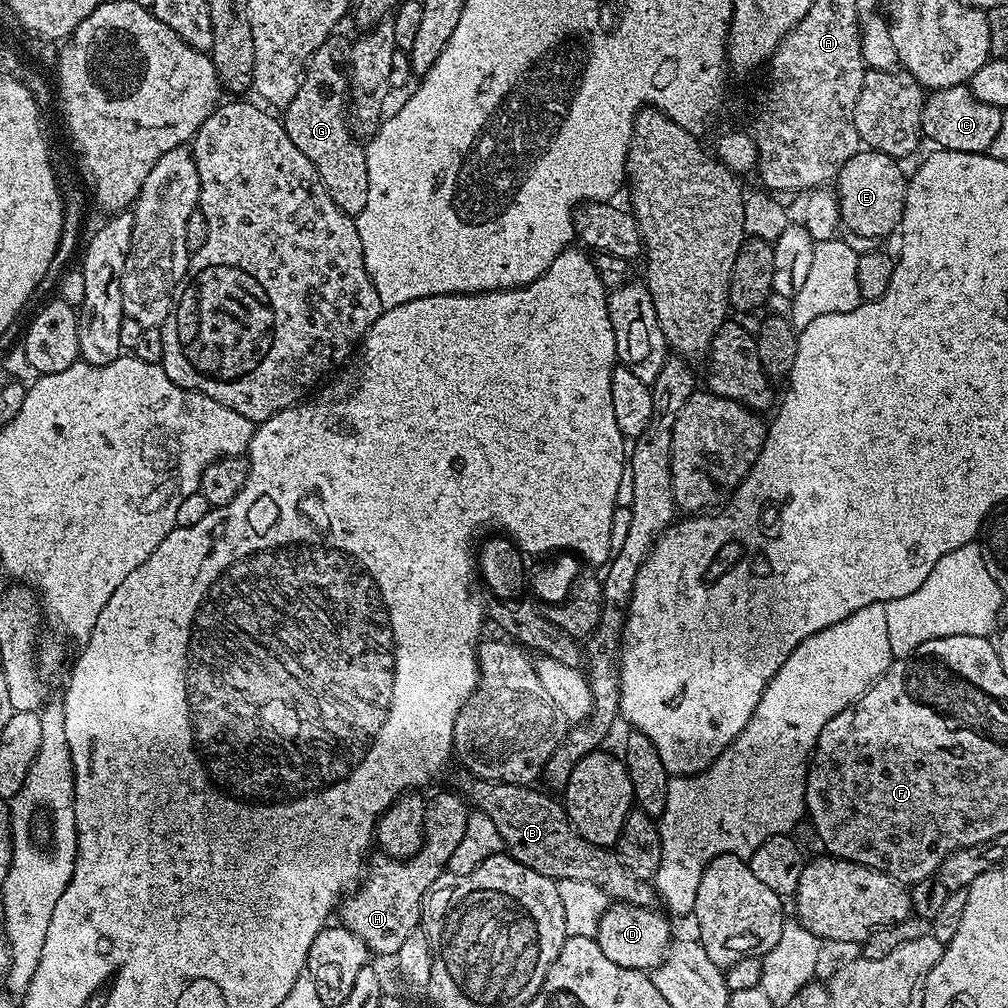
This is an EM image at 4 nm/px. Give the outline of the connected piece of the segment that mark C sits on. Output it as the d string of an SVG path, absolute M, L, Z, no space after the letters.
M959 84L927 93L920 131L925 141L933 140L937 149L946 152L982 152L991 149L1002 126L1002 111L980 101L968 86Z

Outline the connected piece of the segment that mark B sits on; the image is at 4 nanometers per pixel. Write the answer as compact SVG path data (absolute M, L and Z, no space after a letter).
M461 771L459 791L475 811L486 814L498 829L500 843L507 855L528 868L538 870L557 881L594 882L613 901L651 908L657 903L656 889L649 881L634 878L622 866L612 848L603 848L586 842L568 823L564 805L547 791L539 792L536 786L526 784L498 784L495 780L480 780L471 772Z

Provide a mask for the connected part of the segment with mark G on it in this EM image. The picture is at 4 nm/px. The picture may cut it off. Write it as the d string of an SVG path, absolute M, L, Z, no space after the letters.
M340 35L328 36L326 42L314 50L304 66L294 98L283 109L282 123L290 142L294 142L294 146L310 158L314 170L318 170L318 178L322 178L334 206L354 218L362 206L366 206L370 174L365 145L357 139L349 124L349 79L341 61L347 57L350 40Z

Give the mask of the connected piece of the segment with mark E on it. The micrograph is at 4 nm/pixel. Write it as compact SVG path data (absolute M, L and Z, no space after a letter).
M859 150L841 168L834 179L834 193L840 204L840 223L856 236L876 240L888 236L900 227L906 206L909 177L900 169L901 161L881 152Z

